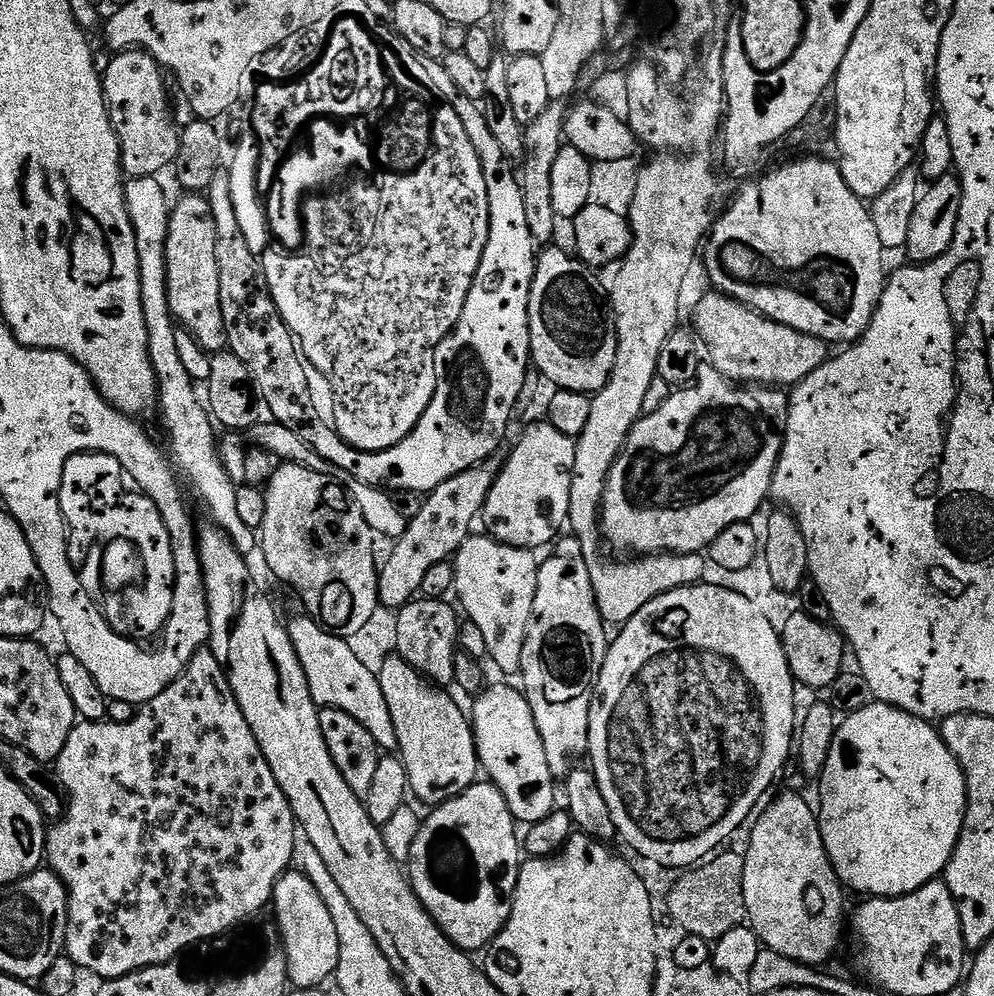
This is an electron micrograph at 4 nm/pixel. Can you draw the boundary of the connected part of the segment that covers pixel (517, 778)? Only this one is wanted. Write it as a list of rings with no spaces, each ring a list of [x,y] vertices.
[[[493,688],[475,697],[476,720],[474,716],[474,731],[476,734],[476,755],[480,757],[481,769],[486,773],[487,779],[499,788],[500,793],[512,811],[512,817],[521,825],[533,826],[542,823],[557,807],[558,784],[550,770],[550,762],[546,760],[546,750],[534,720],[534,714],[528,705],[528,697],[523,691],[512,688]]]

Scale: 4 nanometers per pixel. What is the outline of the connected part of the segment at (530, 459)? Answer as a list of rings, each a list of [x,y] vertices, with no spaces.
[[[549,422],[533,423],[531,426],[523,429],[522,437],[516,441],[515,448],[509,454],[508,459],[502,465],[502,467],[496,473],[496,480],[492,484],[492,488],[488,492],[488,497],[484,503],[484,510],[482,513],[482,524],[486,527],[487,535],[492,539],[497,540],[499,544],[509,544],[515,548],[526,548],[529,550],[541,550],[553,543],[561,535],[560,532],[563,528],[566,528],[568,524],[568,515],[570,514],[570,486],[572,485],[572,471],[574,470],[574,462],[576,461],[576,440],[568,437],[566,434],[562,434],[561,430],[556,430],[555,427]]]

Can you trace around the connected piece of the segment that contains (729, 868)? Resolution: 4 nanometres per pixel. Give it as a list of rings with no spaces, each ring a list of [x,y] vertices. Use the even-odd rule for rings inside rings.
[[[739,851],[723,852],[685,871],[668,896],[668,912],[684,927],[683,931],[709,942],[720,941],[724,934],[743,925],[748,915],[744,897],[744,857]]]

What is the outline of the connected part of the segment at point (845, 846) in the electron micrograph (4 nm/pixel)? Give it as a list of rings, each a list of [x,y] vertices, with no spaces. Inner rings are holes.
[[[879,702],[867,704],[865,708],[857,712],[849,712],[839,721],[832,746],[829,749],[829,756],[818,780],[824,784],[832,780],[833,808],[826,809],[824,813],[821,811],[818,819],[828,857],[834,866],[836,877],[839,878],[845,889],[852,891],[853,888],[854,891],[861,892],[861,897],[864,898],[905,896],[937,879],[952,861],[952,849],[958,846],[958,838],[964,829],[964,811],[968,808],[968,787],[960,763],[956,761],[954,754],[946,746],[935,723],[918,718],[909,712],[903,712],[901,708],[895,708],[892,704]]]

